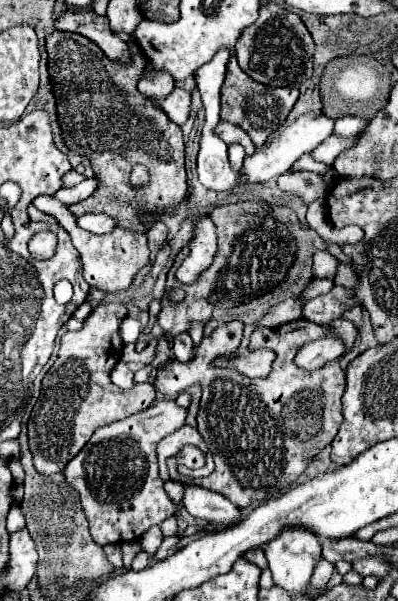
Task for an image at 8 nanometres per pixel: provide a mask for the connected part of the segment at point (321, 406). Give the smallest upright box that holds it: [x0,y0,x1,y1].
[154,319,358,509]

